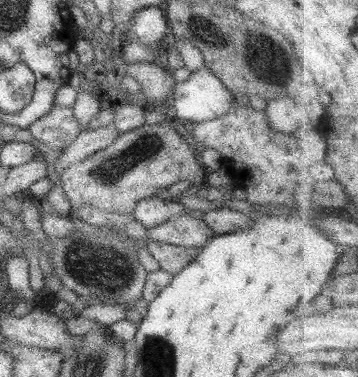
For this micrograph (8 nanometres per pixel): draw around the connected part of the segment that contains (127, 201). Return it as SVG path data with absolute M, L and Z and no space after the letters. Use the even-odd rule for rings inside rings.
M144 124L116 138L107 148L86 161L72 164L60 172L60 186L70 201L72 214L82 205L92 205L106 212L130 214L144 198L182 181L202 186L206 169L197 162L192 146L172 126Z

